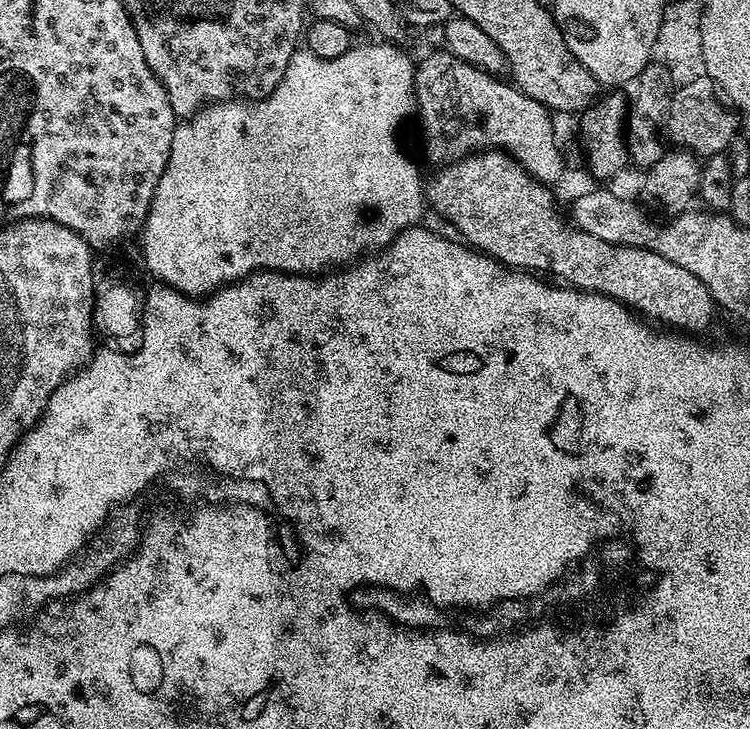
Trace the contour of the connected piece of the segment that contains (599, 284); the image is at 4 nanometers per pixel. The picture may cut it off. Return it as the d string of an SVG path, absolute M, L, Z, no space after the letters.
M499 150L474 152L471 156L462 156L451 161L426 180L426 204L444 220L449 220L463 239L475 251L492 256L502 264L517 270L531 270L536 274L553 272L565 285L588 292L600 292L603 296L614 298L618 303L626 305L633 312L660 326L672 330L683 330L688 334L704 334L712 324L712 308L714 301L710 290L690 270L682 270L682 266L670 262L670 258L662 258L649 248L631 248L625 244L602 242L593 234L581 232L567 219L556 216L556 200L552 197L553 189L541 184L523 168L513 156Z

